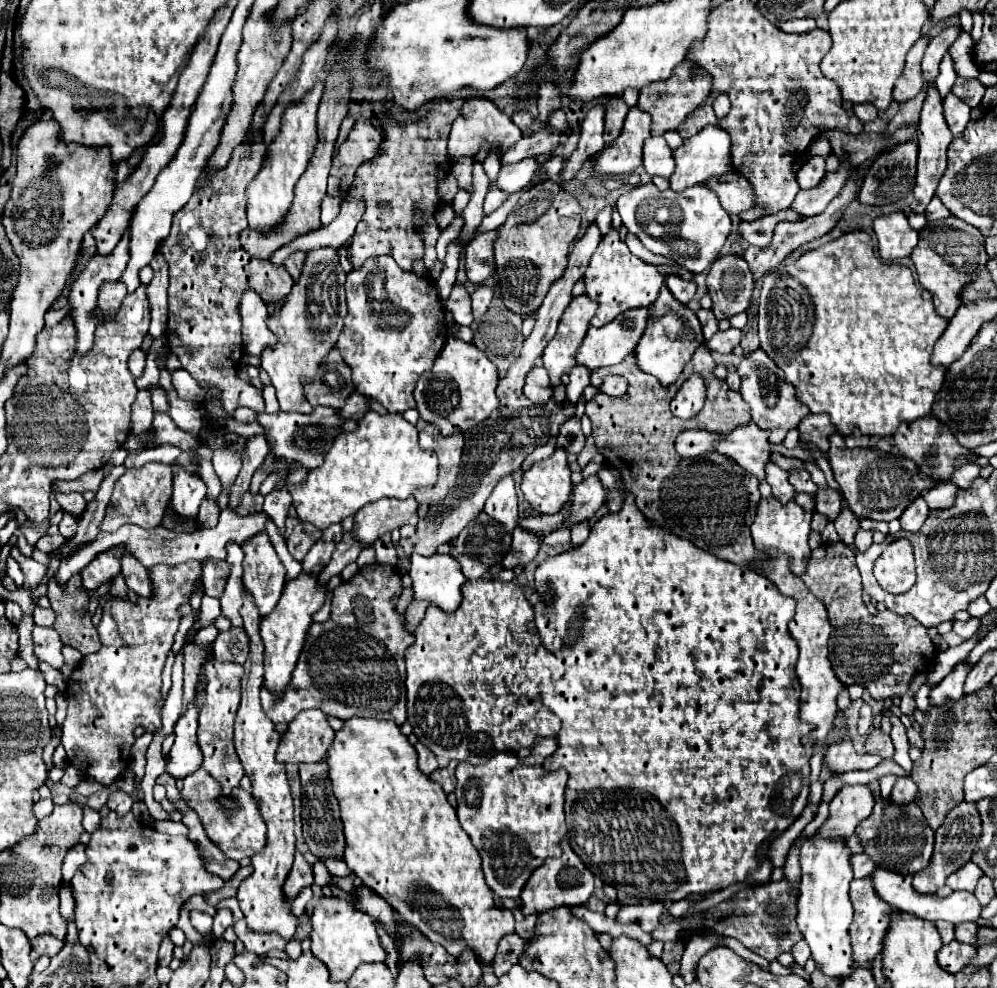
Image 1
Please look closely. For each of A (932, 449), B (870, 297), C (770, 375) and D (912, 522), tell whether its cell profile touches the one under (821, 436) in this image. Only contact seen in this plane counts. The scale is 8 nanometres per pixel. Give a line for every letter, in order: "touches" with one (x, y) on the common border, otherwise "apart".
A: apart
B: touches (829, 418)
C: touches (803, 419)
D: apart

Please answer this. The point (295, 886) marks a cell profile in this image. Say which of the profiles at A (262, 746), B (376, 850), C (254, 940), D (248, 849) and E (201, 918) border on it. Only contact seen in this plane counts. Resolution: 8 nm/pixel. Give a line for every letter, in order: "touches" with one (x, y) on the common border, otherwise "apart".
A: touches (285, 879)
B: apart
C: apart
D: apart
E: apart

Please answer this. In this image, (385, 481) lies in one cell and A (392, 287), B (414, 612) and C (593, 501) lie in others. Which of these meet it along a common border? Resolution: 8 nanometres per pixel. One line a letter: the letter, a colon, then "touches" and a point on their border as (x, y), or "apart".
A: touches (395, 412)
B: apart
C: apart

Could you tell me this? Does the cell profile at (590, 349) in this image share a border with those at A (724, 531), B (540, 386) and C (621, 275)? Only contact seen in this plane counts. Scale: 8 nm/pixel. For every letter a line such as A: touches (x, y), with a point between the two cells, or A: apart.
A: touches (611, 365)
B: apart
C: touches (619, 316)

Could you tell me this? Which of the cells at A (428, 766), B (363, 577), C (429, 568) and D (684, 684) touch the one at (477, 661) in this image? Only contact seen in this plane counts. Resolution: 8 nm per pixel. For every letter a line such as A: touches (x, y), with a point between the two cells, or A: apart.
A: touches (431, 752)
B: touches (406, 674)
C: touches (454, 610)
D: touches (547, 650)

